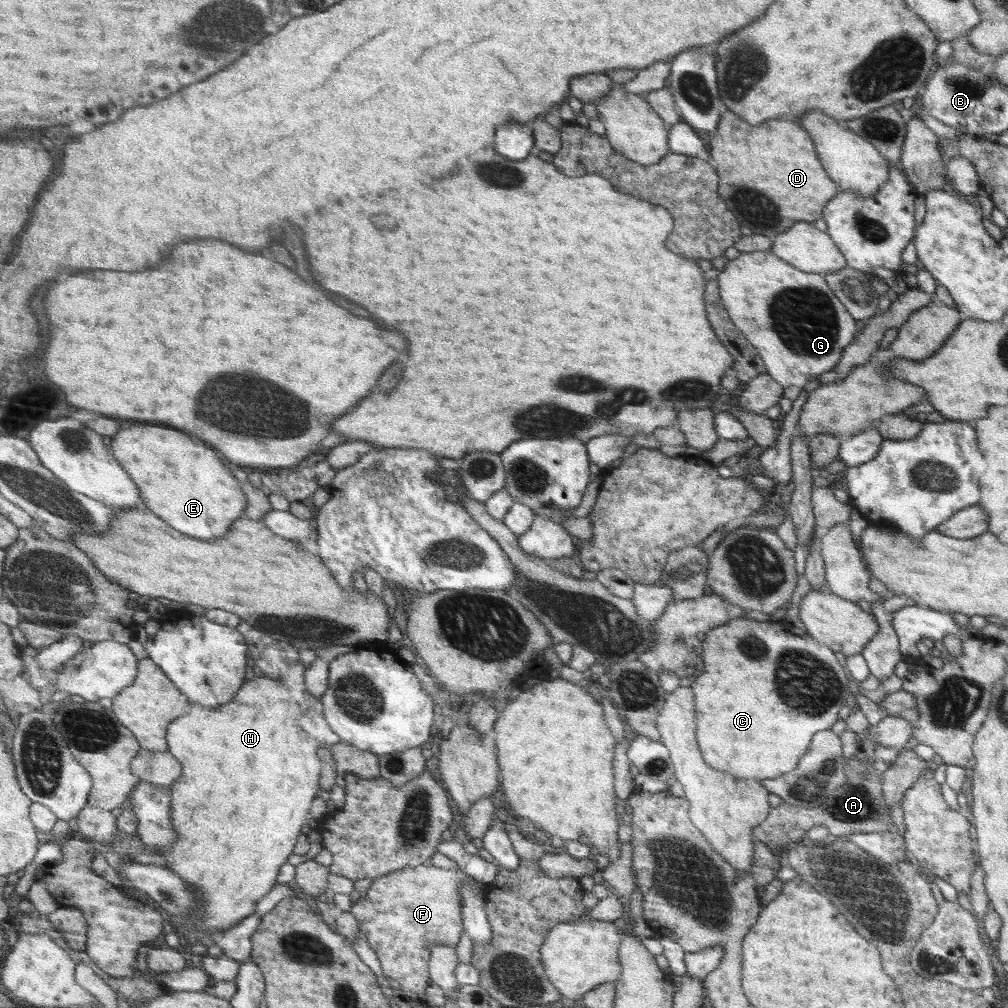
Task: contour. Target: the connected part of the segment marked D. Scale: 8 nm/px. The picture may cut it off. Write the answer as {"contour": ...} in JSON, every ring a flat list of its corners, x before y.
{"contour":[[727,110,721,114,718,126,709,134,712,135,709,154,719,171,720,194,724,202,728,202,728,206,732,206,736,214,740,214,740,222,749,227,753,234,774,239,800,220,814,223,815,220,823,218,823,210,830,204,831,198,840,192,839,185,824,172,820,160,816,158,811,133,794,119,772,120,762,125,752,125]]}

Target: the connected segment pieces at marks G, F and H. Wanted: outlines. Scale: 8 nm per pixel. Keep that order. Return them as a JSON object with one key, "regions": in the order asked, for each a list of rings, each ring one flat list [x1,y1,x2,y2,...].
{"regions":[[[756,251,752,253,740,253,736,259,729,260,715,281,718,283,719,295,722,301,722,305,728,312,732,322,738,327,738,330,742,332,742,335,746,337,746,340,750,341,750,344,756,347,758,354,761,356,765,366,766,374,769,374,780,384,783,388,790,388,790,386,803,386,810,382,810,380,820,376,822,373,831,372,832,369,838,366,846,346,852,344,854,336,856,336,856,324,852,320,852,316,846,310,846,307,836,298,832,289,828,287,828,283,824,280,824,276,821,273,808,272,800,270,799,267,792,266,792,263,786,262,784,259,778,258,774,253,770,251]],[[424,863,422,866,408,867,389,873,384,877,375,879,370,888,365,892,366,898,352,904,351,913,360,926,360,937,364,937,372,950,378,955,380,966,384,975,402,991,405,1001,418,1002,424,1000,424,990,431,982,430,960,431,949,438,946,455,948,462,936,463,926,463,888,473,883,476,895,484,896,489,884,476,882,468,874,465,874,458,866,451,869,436,867]],[[250,676,249,682,246,682,239,690,238,694,232,698,232,704,222,706,218,710,210,710,204,706,196,704,192,707,192,712,188,716,183,716,176,719,176,722,171,724,172,730,168,730,169,751,182,762,184,766,184,776,178,779,176,784,172,786,172,796,174,796,174,806,172,813,172,822,176,826,178,839,176,843,172,843,172,847,168,847,164,851,163,856,168,860,168,868,174,870,181,878,186,880,192,887,197,888,197,896,203,903,205,912,201,916,201,922,195,922,189,927,186,934,193,940,201,940,203,936,216,936,220,932,232,930,234,925,247,917,251,917,258,909,258,903,267,897,271,890,277,885,277,879,280,873,280,868,288,860,288,856,292,854,292,848,296,844,296,838,302,830,302,824,306,824,311,815,311,806,314,804,312,800,316,798,318,792,318,776,320,774,320,758,318,758,318,739,305,731,301,724,303,718,303,710,291,696,291,690,284,683,275,682,274,679,267,678,268,676]]]}

